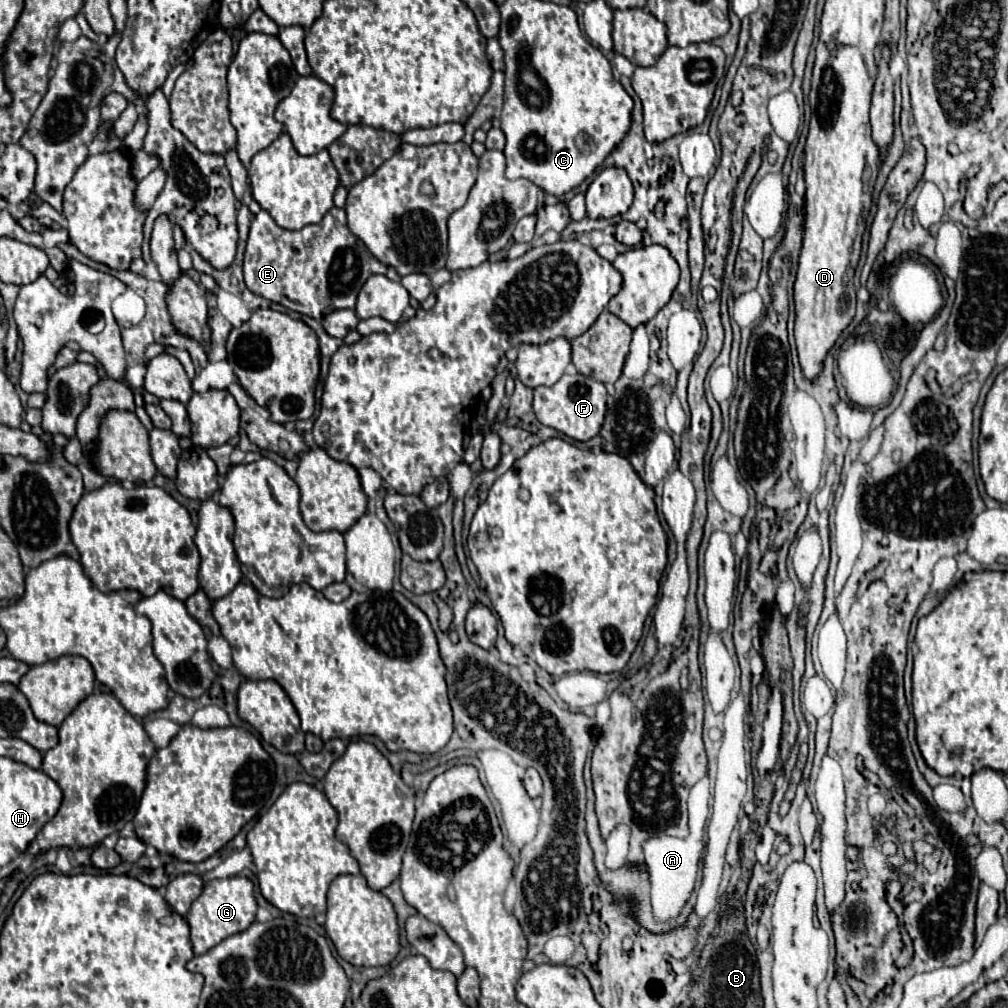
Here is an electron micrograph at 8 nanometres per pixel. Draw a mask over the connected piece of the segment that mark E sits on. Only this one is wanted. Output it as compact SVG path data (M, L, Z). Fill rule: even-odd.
M332 207L320 223L300 231L278 227L270 213L262 209L250 225L244 265L246 287L252 293L318 321L330 311L354 309L364 281L374 273L386 273L386 265L350 233L346 211L340 207Z

